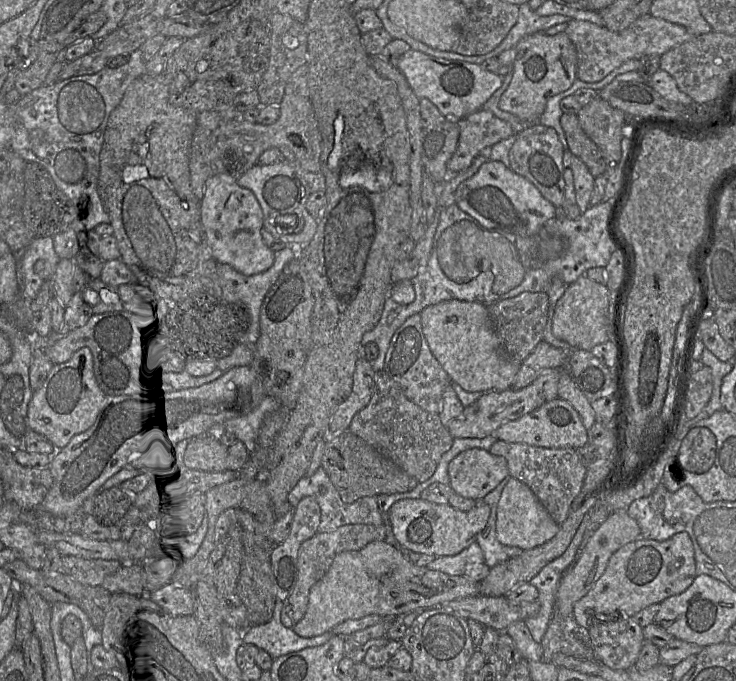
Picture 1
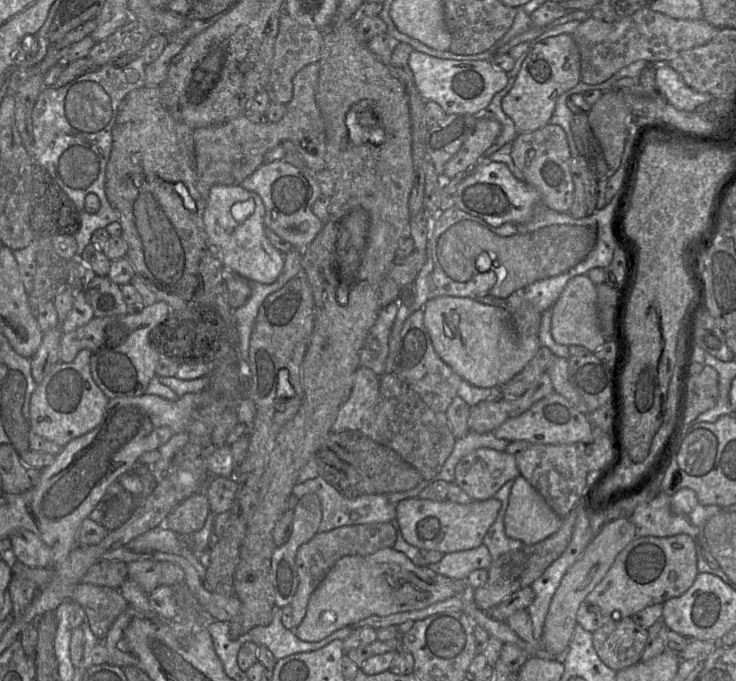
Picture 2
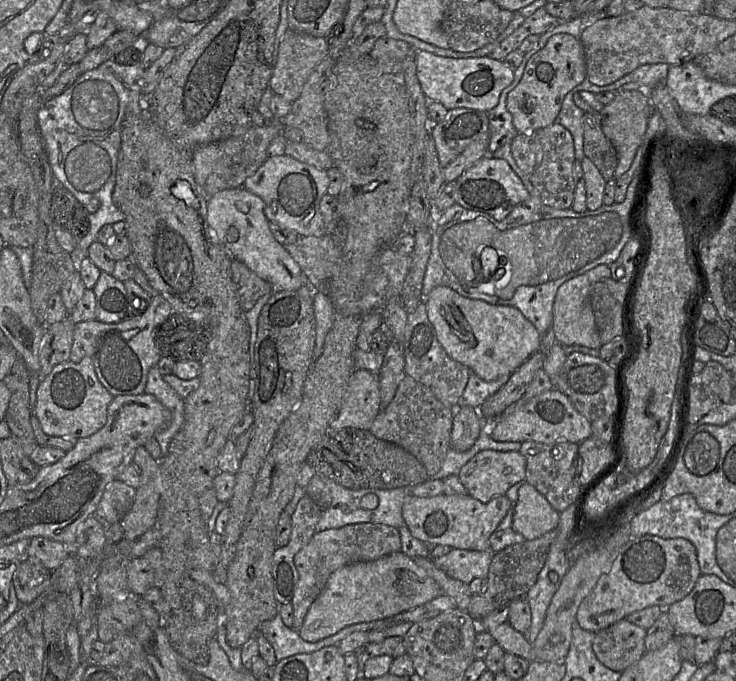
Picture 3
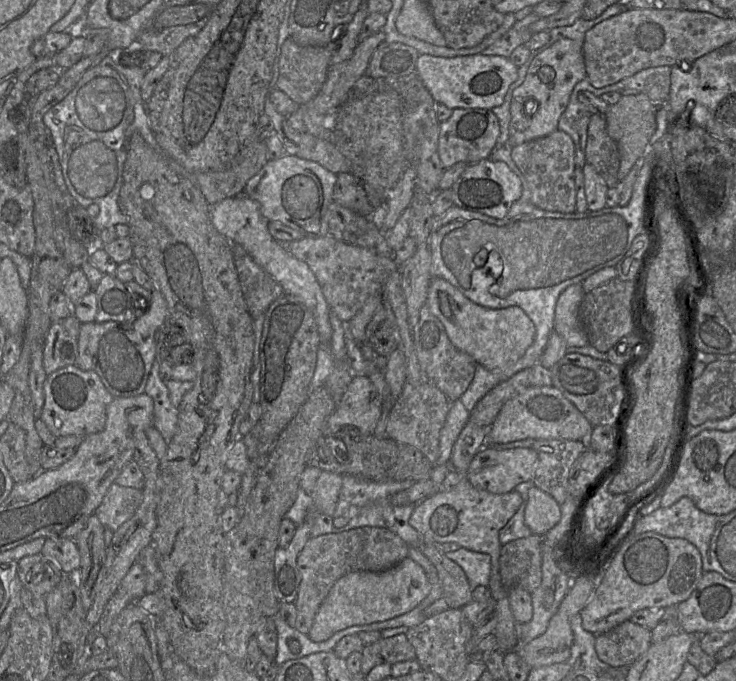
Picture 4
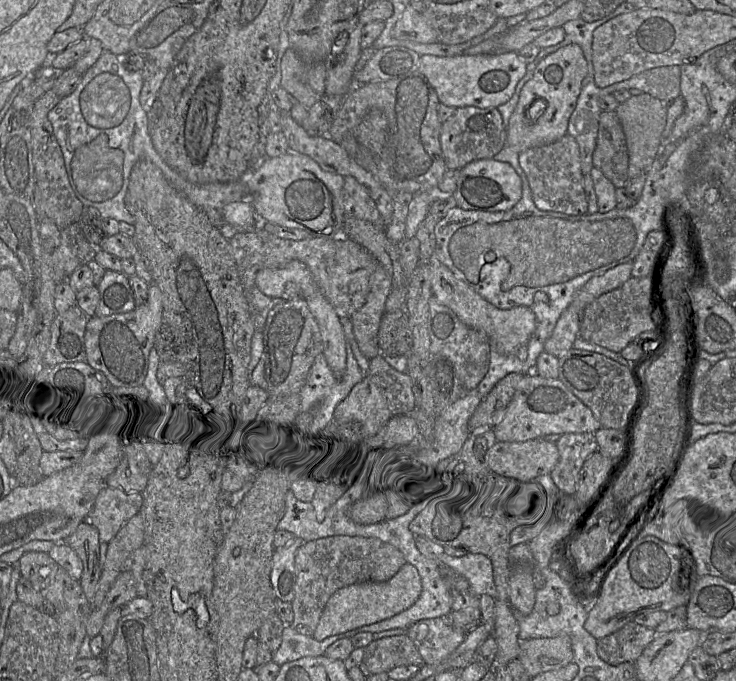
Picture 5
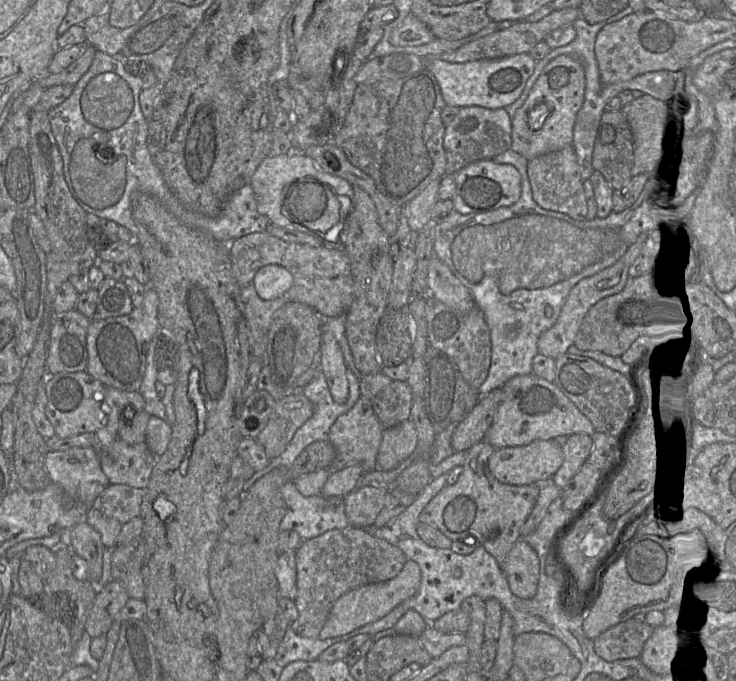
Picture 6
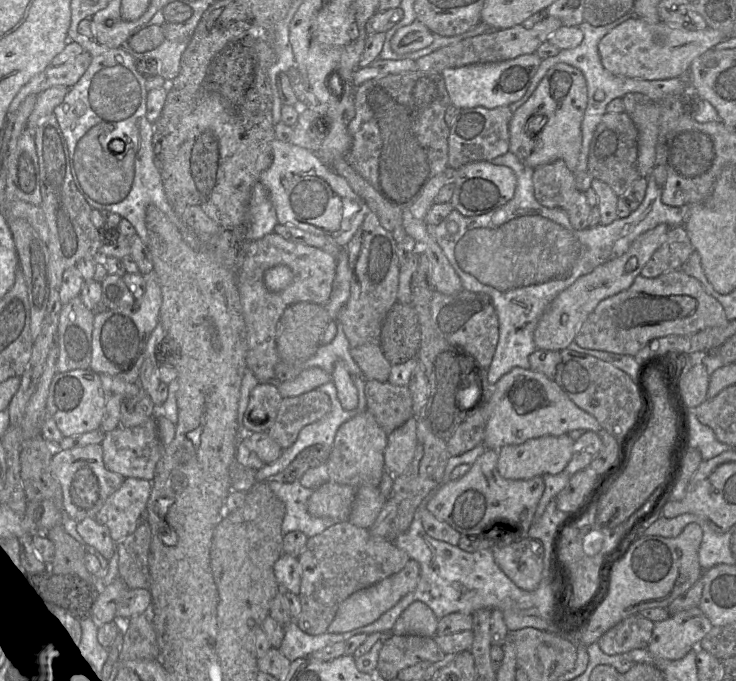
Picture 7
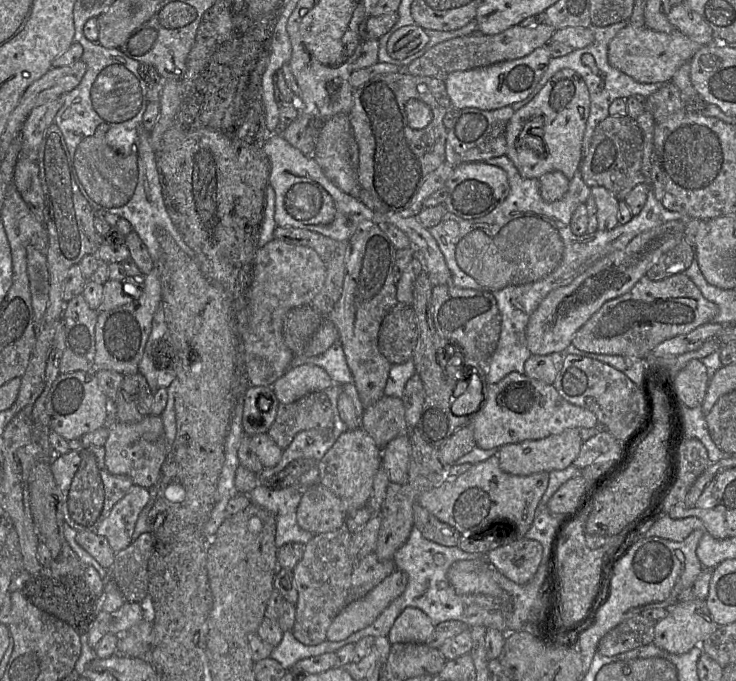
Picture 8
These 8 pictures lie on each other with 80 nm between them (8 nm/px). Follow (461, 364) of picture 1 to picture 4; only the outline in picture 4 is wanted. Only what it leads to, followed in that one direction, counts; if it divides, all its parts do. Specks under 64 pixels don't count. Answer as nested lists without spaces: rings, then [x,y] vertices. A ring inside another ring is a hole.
[[[431,278],[427,305],[443,324],[451,343],[489,371],[515,364],[535,339],[535,326],[521,308],[490,309],[477,305],[442,278]]]

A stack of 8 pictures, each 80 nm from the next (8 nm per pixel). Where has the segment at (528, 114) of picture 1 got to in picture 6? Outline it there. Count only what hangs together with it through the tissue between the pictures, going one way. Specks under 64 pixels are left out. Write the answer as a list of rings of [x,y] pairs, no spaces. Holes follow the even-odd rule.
[[[562,54],[551,60],[535,82],[526,101],[512,116],[511,150],[529,161],[572,145],[573,129],[577,113],[584,102],[585,86],[585,69],[578,58]],[[540,104],[545,104],[547,111],[537,124],[533,124],[536,128],[531,128],[528,113]]]

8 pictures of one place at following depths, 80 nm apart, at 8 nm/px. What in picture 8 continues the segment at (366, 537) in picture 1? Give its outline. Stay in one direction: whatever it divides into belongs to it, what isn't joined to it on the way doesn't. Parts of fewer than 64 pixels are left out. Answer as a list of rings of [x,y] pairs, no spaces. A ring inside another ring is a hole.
[[[346,526],[315,535],[306,545],[302,559],[293,572],[298,588],[296,621],[292,632],[303,644],[318,645],[327,640],[327,631],[340,612],[364,597],[395,570],[393,560],[382,560],[371,553],[360,561],[350,556],[352,533]]]

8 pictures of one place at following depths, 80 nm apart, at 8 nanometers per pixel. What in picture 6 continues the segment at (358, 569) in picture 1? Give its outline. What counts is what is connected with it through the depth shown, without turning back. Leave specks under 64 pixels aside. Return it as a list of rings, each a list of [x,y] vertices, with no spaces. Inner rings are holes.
[[[408,560],[402,571],[394,578],[385,582],[367,584],[347,592],[334,603],[318,638],[325,640],[348,634],[381,619],[399,604],[414,596],[420,588],[421,579],[419,565],[412,560]]]

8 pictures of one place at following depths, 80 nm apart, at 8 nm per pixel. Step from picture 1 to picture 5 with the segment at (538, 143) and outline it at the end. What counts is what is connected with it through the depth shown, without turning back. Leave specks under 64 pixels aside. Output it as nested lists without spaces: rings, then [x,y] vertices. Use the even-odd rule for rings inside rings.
[[[566,134],[555,142],[525,150],[519,153],[519,163],[527,176],[533,202],[539,210],[567,215],[588,214],[580,153],[573,137]]]

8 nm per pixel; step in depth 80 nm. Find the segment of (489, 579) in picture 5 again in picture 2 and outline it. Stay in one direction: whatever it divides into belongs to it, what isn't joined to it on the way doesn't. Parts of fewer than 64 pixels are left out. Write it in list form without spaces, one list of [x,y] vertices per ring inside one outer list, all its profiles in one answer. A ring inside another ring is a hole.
[[[485,545],[479,547],[448,553],[434,564],[428,565],[433,572],[451,579],[466,580],[471,572],[477,569],[487,569],[493,559]]]

